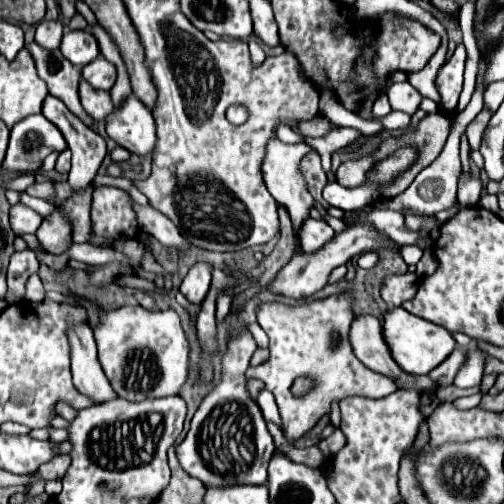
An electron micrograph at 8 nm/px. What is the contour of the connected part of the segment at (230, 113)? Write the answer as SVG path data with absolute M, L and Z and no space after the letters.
M231 106L229 110L227 110L227 120L231 122L231 124L243 124L245 120L247 120L247 108L245 106Z

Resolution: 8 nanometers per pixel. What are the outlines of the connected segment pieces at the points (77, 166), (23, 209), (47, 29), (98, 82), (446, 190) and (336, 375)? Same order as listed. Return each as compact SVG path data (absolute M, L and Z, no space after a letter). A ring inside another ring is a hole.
M47 96L45 98L45 102L43 102L43 116L59 128L59 132L63 134L63 138L67 142L67 148L73 154L73 158L71 158L71 170L69 170L69 178L67 178L69 184L71 184L71 188L73 190L87 188L93 182L93 178L95 178L95 174L97 174L97 170L99 170L105 154L107 154L105 140L97 132L93 132L89 126L85 126L77 116L73 116L65 108L65 104L61 104L61 100L57 100L55 96Z
M17 204L17 206L11 206L9 210L9 222L15 236L23 236L23 234L35 234L43 218L35 210L27 208L25 204Z
M43 20L43 22L39 22L39 26L37 26L35 42L37 42L39 46L43 46L45 50L53 52L53 50L59 48L61 36L63 36L63 26L61 26L59 20L55 20L55 22Z
M99 56L97 60L89 62L85 68L83 68L83 78L93 86L93 88L99 88L99 90L111 90L113 84L115 84L115 78L117 78L117 68L107 62L103 56Z
M481 52L481 58L479 58L479 72L477 72L477 84L475 84L475 92L473 92L473 96L471 96L471 102L467 104L467 108L465 108L463 112L459 112L459 114L455 116L453 126L451 126L451 134L449 134L449 138L447 138L447 144L445 144L443 152L435 158L435 162L429 164L427 168L423 168L423 170L417 174L417 178L411 182L411 186L409 186L405 192L401 192L399 196L395 196L395 198L391 198L391 200L383 198L383 200L377 200L377 202L371 204L371 206L345 212L343 218L341 218L345 224L353 222L353 220L355 220L359 214L363 214L363 212L373 212L373 208L379 208L379 210L381 210L381 208L383 208L383 210L397 210L397 212L421 212L421 214L425 214L425 216L435 216L437 212L449 210L449 208L455 206L455 202L457 202L457 198L455 198L455 192L457 192L457 178L459 178L459 174L461 174L459 140L461 140L465 128L469 126L469 122L483 110L483 94L485 94L485 90L487 90L485 80L483 80L485 70L487 70L487 58L485 58L483 52Z
M347 294L329 296L325 300L315 300L295 308L283 304L261 305L257 310L257 322L269 338L269 360L257 367L250 366L247 380L261 380L275 396L285 426L283 434L289 442L297 440L303 432L313 428L321 416L329 414L333 400L343 400L347 396L383 398L397 390L391 378L365 368L353 356L349 344L349 324L353 322L353 312L351 298ZM333 334L339 336L339 342L335 344ZM301 376L309 378L313 388L305 396L293 396L291 384Z

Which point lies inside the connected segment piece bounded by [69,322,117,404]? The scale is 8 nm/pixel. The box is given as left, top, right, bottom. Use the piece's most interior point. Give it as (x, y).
(88, 377)

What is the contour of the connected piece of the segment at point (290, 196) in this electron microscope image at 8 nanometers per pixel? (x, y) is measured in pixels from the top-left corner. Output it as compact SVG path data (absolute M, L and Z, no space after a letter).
M271 140L269 148L267 148L267 156L263 162L263 178L267 184L267 190L273 194L273 198L285 206L289 210L291 222L293 222L293 234L297 240L297 232L303 226L303 222L309 218L309 210L315 206L315 200L311 198L311 194L305 188L303 176L299 172L299 162L305 154L309 154L313 148L307 144L283 144L281 140Z

